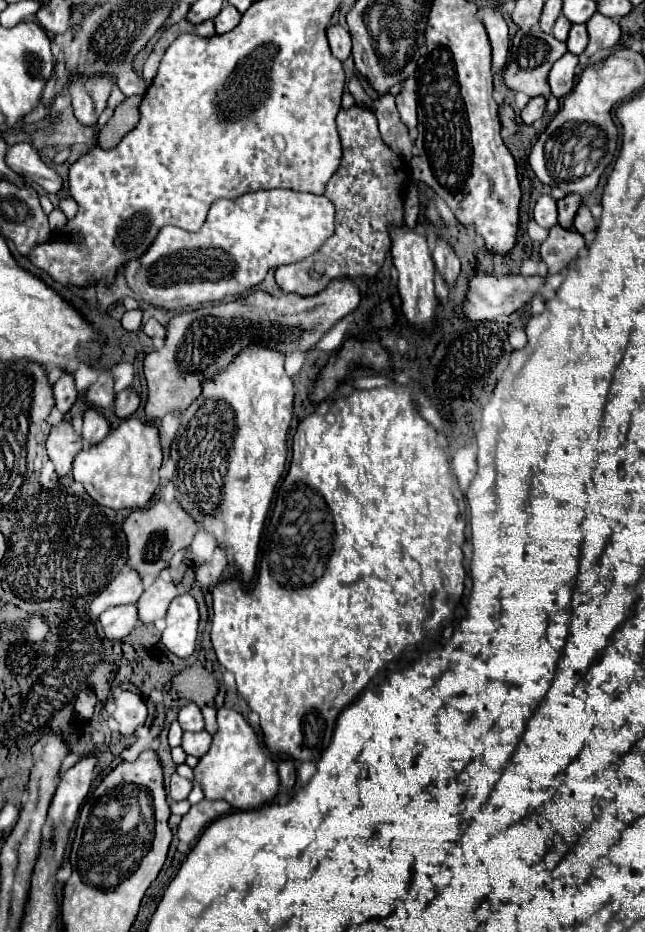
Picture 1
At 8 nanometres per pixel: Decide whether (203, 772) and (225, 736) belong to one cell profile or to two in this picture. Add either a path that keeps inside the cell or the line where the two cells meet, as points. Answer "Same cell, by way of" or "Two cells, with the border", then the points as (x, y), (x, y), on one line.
Same cell, by way of (215, 770)

